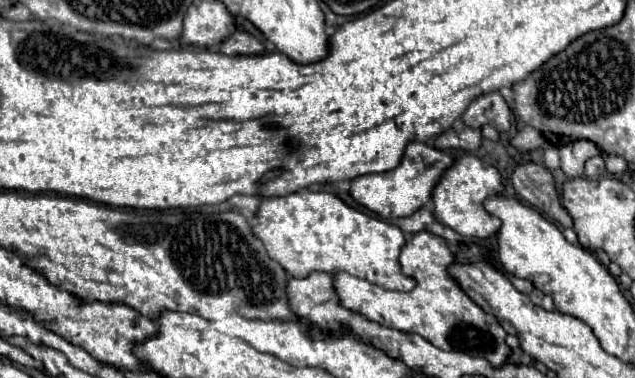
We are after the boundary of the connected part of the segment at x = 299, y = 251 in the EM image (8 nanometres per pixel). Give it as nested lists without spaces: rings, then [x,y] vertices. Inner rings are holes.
[[[299,191],[287,197],[261,199],[253,233],[263,241],[271,259],[283,265],[291,277],[305,279],[313,271],[345,271],[391,291],[411,291],[417,281],[401,271],[399,253],[405,235],[399,227],[347,207],[331,193]]]

